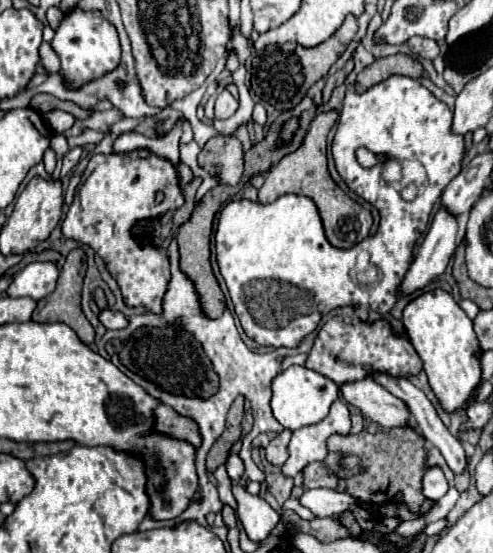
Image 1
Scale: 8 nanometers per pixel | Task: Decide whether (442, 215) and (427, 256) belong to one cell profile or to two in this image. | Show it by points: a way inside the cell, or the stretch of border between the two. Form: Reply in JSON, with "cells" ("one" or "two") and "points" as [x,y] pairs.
{"cells":"one","points":[[427,255]]}

